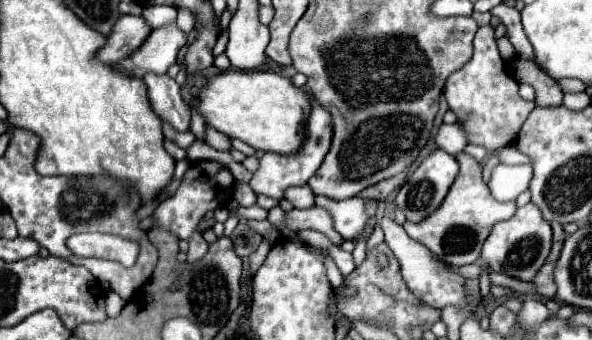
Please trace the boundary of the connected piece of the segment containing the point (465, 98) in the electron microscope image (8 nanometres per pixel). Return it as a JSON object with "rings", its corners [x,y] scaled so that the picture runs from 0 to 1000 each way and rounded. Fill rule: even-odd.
{"rings":[[[811,76],[801,106],[801,165],[787,182],[777,206],[764,212],[750,253],[750,282],[760,306],[760,324],[770,329],[774,365],[791,394],[794,424],[811,424],[824,447],[838,447],[858,424],[865,424],[889,353],[889,335],[902,324],[902,300],[889,300],[875,282],[875,241],[868,235],[855,182],[848,182],[838,118],[834,82]]]}

